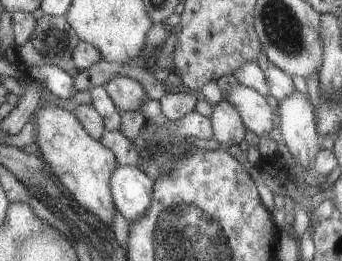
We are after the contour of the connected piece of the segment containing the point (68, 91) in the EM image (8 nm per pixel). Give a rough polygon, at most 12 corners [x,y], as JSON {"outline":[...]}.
{"outline":[[34,65],[29,78],[68,99],[76,94],[74,77],[54,65]]}

